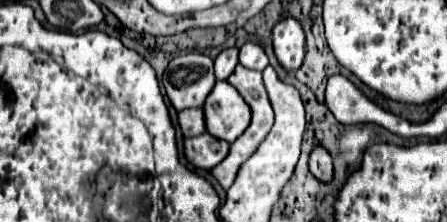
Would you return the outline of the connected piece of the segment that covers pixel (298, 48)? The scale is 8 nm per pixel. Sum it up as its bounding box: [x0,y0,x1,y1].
[273,17,305,71]

